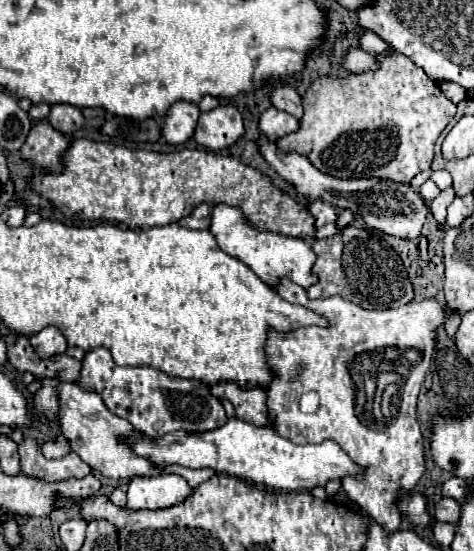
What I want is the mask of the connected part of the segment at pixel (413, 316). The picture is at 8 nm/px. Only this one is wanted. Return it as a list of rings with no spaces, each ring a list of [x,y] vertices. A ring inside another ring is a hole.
[[[284,282],[284,286],[274,288],[282,298],[292,304],[300,304],[328,318],[328,328],[306,326],[288,334],[268,334],[266,354],[268,364],[274,370],[272,386],[268,388],[268,410],[276,418],[276,432],[296,444],[334,440],[352,462],[362,468],[360,478],[346,476],[342,480],[344,492],[368,510],[368,514],[386,530],[394,532],[400,528],[402,514],[398,502],[410,492],[426,472],[422,432],[416,418],[416,400],[424,384],[424,376],[430,368],[436,330],[454,314],[444,302],[436,298],[426,298],[422,302],[410,302],[394,310],[364,310],[340,296],[310,300],[306,290],[294,282]],[[316,390],[320,396],[320,408],[316,414],[302,414],[298,408],[298,396]]]

